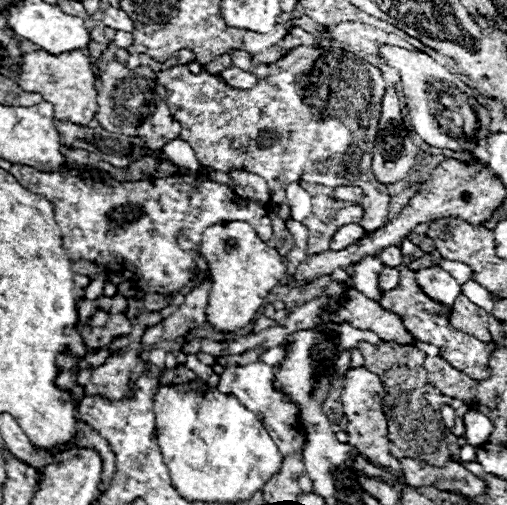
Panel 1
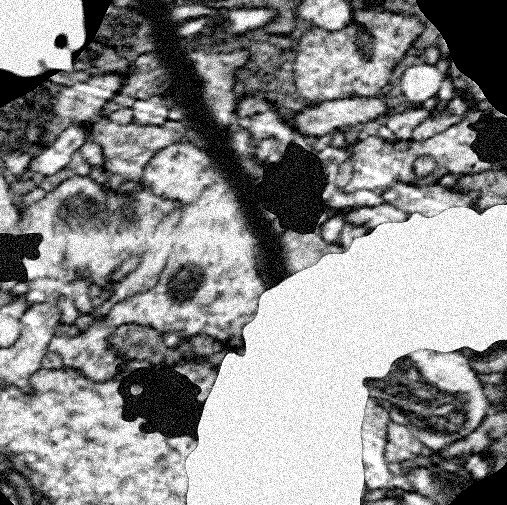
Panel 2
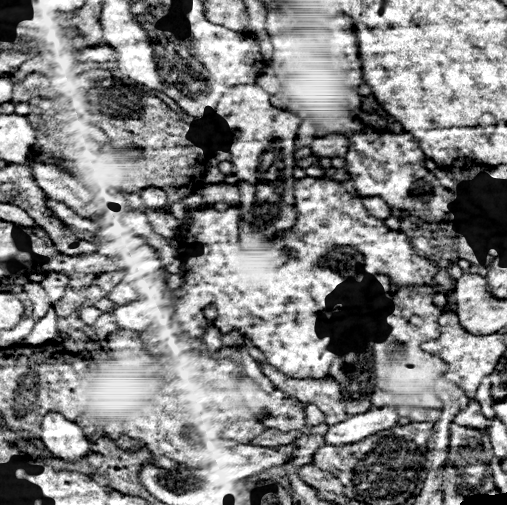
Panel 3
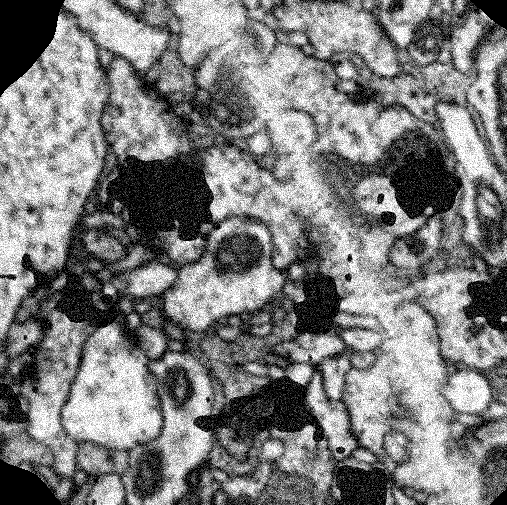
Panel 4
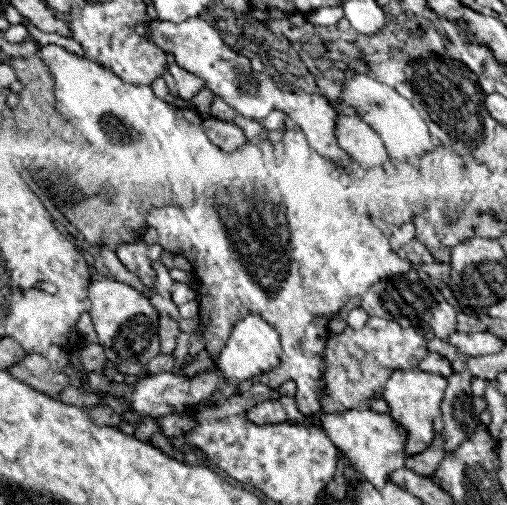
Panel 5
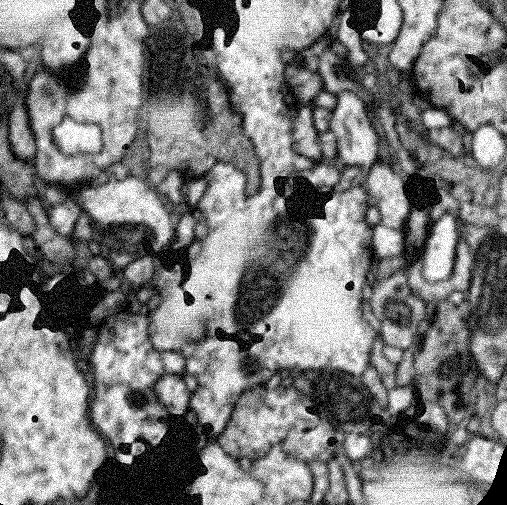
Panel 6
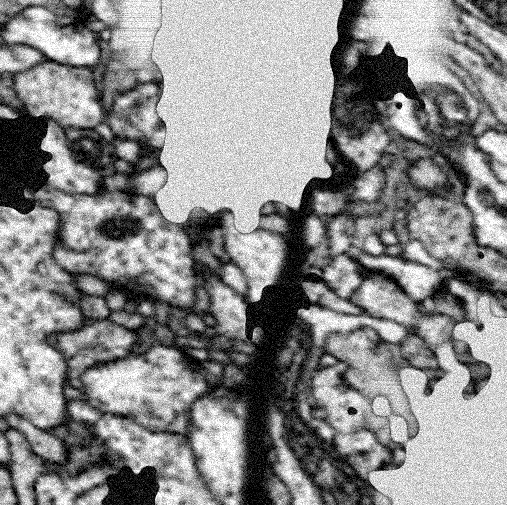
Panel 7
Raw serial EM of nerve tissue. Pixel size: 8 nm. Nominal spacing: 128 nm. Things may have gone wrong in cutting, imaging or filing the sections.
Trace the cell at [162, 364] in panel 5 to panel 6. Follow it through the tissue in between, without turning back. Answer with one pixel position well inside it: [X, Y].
[102, 269]

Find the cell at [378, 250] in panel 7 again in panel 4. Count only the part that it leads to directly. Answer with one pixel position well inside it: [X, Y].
[361, 342]

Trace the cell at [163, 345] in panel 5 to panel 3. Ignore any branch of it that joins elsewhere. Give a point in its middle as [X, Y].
[333, 144]

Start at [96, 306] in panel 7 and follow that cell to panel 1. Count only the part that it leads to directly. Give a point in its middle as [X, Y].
[86, 309]

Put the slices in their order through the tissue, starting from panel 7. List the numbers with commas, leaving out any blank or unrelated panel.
7, 1, 4, 2, 3, 6, 5

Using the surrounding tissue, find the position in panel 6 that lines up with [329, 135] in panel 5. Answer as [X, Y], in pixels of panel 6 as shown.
[382, 213]

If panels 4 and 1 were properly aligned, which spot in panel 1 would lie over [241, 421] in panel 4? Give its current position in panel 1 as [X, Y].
[330, 392]

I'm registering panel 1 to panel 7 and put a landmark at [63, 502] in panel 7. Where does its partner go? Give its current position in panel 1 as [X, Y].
[35, 488]

